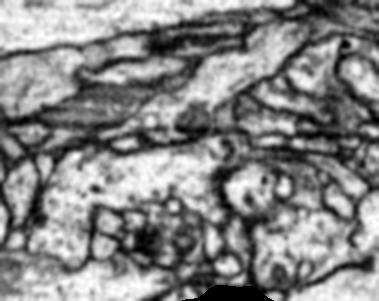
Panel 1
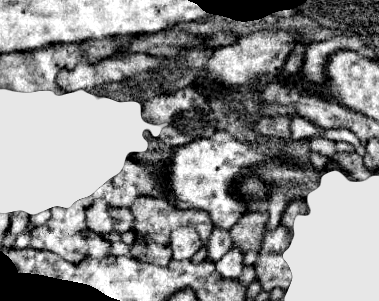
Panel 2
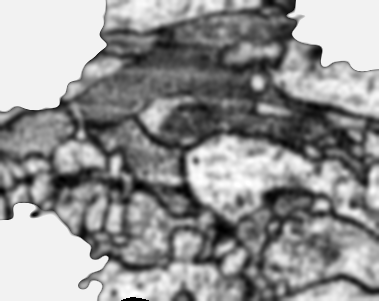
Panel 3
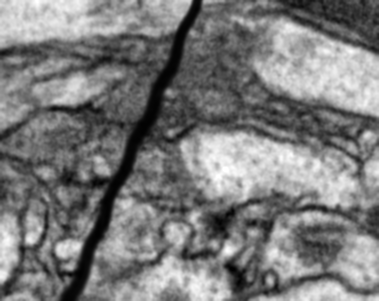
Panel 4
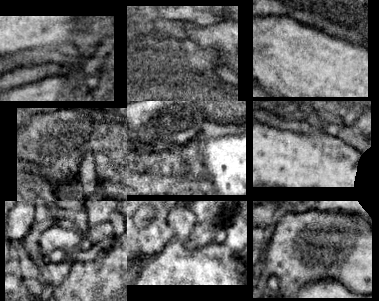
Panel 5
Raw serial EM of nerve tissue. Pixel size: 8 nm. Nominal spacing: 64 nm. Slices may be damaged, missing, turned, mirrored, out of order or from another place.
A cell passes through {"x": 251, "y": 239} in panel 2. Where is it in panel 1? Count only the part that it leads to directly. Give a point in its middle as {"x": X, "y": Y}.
{"x": 235, "y": 233}

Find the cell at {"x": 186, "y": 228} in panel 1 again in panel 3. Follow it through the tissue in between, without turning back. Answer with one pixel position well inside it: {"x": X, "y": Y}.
{"x": 150, "y": 224}

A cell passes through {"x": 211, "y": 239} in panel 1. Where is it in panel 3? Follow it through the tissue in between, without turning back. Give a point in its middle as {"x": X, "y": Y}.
{"x": 226, "y": 243}

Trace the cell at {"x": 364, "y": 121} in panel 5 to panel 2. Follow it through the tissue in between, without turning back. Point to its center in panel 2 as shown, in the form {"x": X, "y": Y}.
{"x": 375, "y": 158}

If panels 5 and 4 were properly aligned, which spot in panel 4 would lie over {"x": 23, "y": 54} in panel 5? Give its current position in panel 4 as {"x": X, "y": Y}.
{"x": 47, "y": 46}

